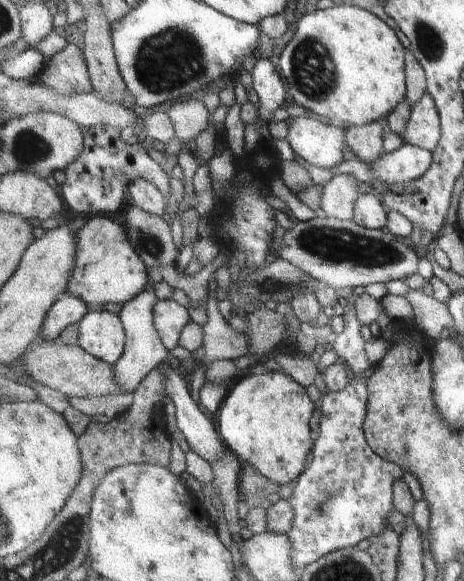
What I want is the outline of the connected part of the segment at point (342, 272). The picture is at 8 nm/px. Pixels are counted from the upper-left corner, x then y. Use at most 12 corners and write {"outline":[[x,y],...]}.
{"outline":[[354,220],[292,223],[281,260],[333,289],[406,281],[419,255]]}

